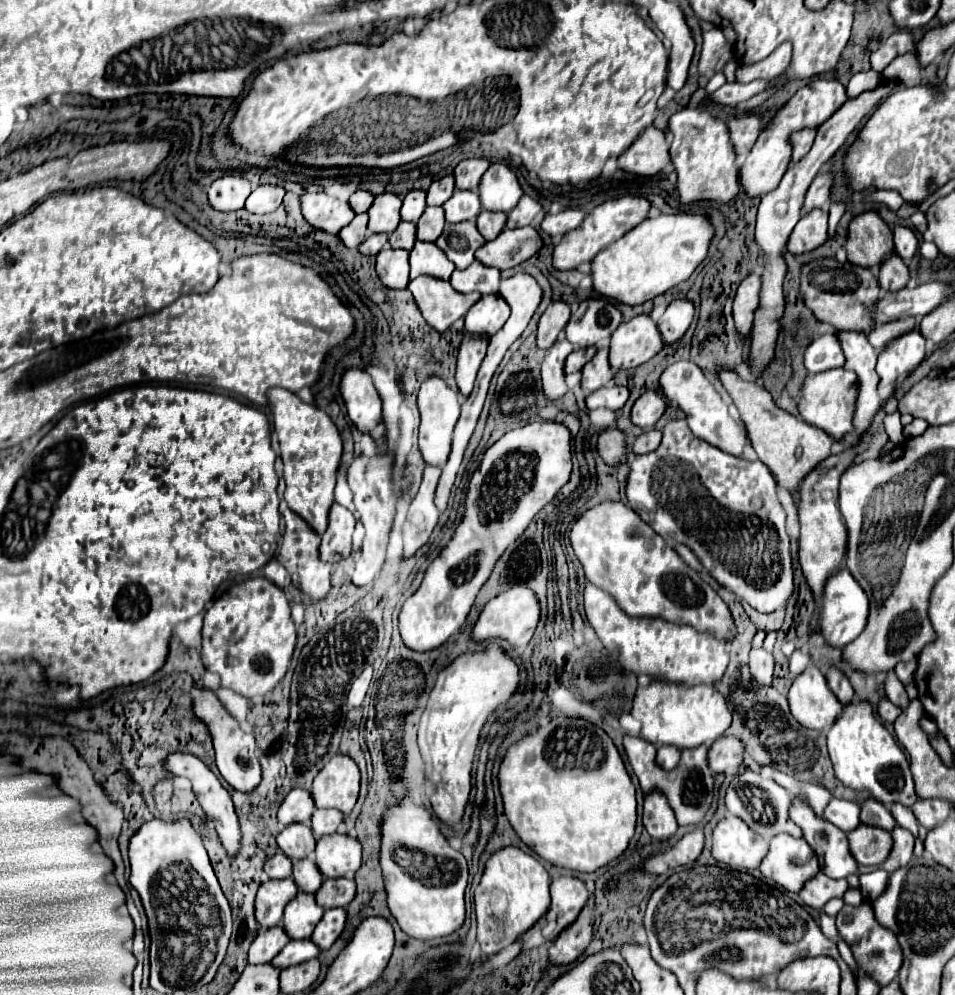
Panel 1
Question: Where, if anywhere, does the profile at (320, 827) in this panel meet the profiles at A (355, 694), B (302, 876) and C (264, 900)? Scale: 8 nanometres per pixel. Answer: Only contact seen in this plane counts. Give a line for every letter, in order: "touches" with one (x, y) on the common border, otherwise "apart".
A: apart
B: apart
C: apart

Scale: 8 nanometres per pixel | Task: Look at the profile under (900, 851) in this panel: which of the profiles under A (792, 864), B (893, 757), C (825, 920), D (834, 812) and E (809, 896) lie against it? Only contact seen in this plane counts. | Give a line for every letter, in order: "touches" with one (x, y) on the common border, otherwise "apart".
A: apart
B: apart
C: apart
D: apart
E: apart

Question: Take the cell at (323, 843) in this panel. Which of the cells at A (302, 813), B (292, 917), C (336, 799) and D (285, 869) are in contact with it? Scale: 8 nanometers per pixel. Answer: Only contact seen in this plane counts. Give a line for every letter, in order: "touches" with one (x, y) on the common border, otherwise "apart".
A: apart
B: apart
C: apart
D: apart

